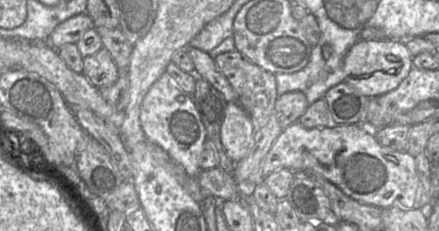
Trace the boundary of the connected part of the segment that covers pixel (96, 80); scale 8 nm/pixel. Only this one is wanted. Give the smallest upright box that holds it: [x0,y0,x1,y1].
[82,48,120,87]

